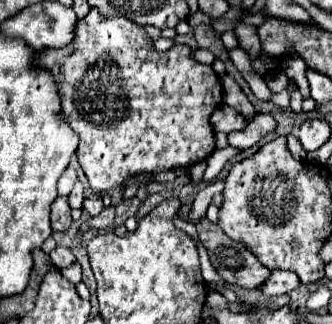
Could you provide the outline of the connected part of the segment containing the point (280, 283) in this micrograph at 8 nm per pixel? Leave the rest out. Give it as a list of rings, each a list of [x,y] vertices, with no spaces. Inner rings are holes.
[[[274,270],[260,290],[268,296],[280,296],[280,294],[290,294],[300,284],[302,282],[300,282],[300,278],[296,278],[296,274],[284,272],[284,270]]]

